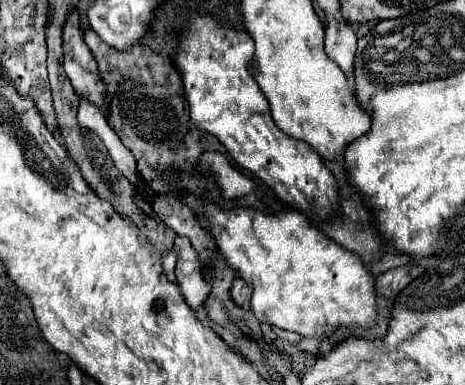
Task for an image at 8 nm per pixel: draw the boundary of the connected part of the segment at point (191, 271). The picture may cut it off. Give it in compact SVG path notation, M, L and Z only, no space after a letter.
M186 237L174 239L174 251L178 253L176 281L180 285L180 291L192 309L202 309L202 305L208 297L210 285L204 281L204 277L200 273L202 265L198 263L198 253L194 251L190 239L186 239Z

